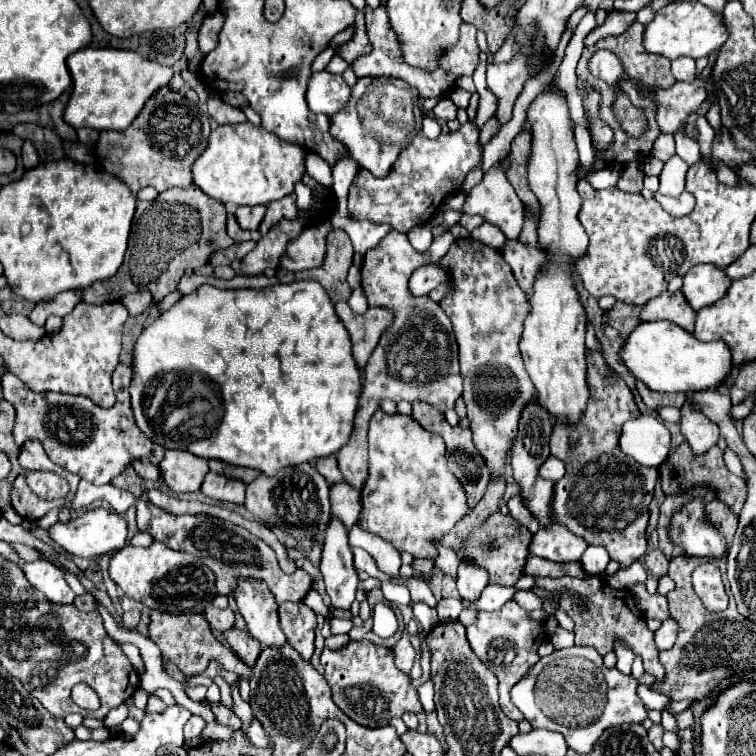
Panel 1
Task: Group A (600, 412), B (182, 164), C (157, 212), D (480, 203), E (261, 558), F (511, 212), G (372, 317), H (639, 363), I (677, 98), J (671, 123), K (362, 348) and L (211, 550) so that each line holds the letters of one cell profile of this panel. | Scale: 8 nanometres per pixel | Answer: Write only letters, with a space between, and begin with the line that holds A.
A
B
C
D F
E L
G K
H
I J

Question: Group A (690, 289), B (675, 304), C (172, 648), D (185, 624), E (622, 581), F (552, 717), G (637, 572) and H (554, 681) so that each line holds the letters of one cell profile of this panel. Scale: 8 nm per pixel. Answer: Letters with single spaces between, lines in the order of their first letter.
A
B
C D
E G
F H

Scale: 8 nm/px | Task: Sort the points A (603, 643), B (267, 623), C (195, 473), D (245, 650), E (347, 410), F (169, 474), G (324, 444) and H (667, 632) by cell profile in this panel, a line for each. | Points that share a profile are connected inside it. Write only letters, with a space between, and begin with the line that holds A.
A
B
C F
D
E G
H

